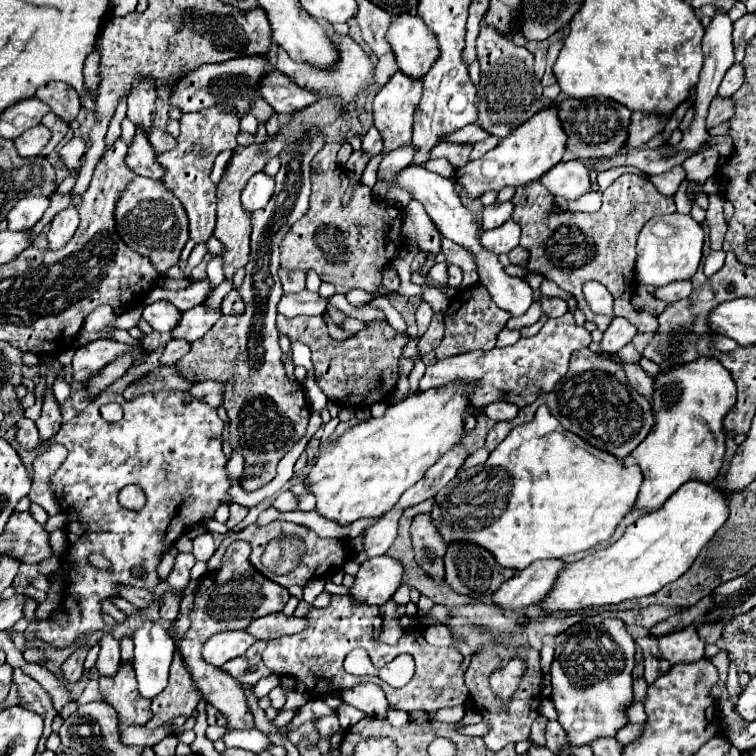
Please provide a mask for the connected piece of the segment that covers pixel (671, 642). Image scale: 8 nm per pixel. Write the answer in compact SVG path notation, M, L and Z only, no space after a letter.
M688 626L680 632L672 632L658 638L660 656L670 664L692 662L704 658L704 642L696 634L696 626Z

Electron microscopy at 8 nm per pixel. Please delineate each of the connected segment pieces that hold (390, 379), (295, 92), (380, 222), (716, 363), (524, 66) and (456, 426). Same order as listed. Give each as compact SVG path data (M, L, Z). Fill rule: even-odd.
M278 314L276 324L280 334L288 336L290 340L306 342L306 346L310 346L314 374L328 400L350 408L368 404L372 406L380 400L384 402L398 386L400 356L408 338L398 334L386 320L372 320L364 330L346 340L334 340L328 334L323 315L296 316L292 320L286 320L283 315Z
M278 70L268 74L268 80L264 80L264 86L260 86L260 92L280 116L290 116L292 112L314 104L322 96L320 92L300 88L294 80L280 74Z
M326 144L312 160L312 194L310 194L310 208L308 212L290 228L288 236L282 244L280 264L284 270L316 270L318 276L324 282L332 282L336 286L336 292L348 292L352 288L362 290L376 290L382 284L382 270L386 264L390 264L396 254L402 248L402 224L404 224L404 212L396 206L386 204L384 200L376 200L372 194L372 188L356 182L352 188L352 200L348 206L342 206L342 196L346 194L350 182L346 172L336 164L336 152L340 150L340 144Z
M698 356L688 364L660 370L654 376L654 394L650 404L654 426L638 448L624 458L624 466L638 464L644 472L636 508L644 508L646 512L658 510L684 482L712 482L718 476L726 452L724 418L736 404L736 384L720 360Z
M490 26L480 28L480 36L476 40L476 52L480 62L480 84L478 84L478 122L480 126L494 136L508 136L514 128L524 124L530 116L542 110L542 84L534 76L532 60L534 56L520 46L508 44L498 32Z
M454 380L438 388L416 392L390 404L382 418L358 422L330 442L310 468L306 482L316 496L316 512L338 524L392 510L404 490L414 486L426 470L464 438L464 418L476 382Z

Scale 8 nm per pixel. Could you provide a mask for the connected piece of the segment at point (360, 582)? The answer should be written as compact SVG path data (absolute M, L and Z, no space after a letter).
M388 554L370 558L360 566L350 594L354 598L360 598L360 602L382 606L398 590L402 574L404 564L398 558L392 558Z

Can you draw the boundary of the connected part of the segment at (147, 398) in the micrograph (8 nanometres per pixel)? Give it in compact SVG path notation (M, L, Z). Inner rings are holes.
M102 392L86 410L62 424L50 442L64 444L68 458L50 480L62 510L68 514L68 562L74 572L66 590L64 610L70 614L70 624L60 628L44 620L38 626L42 640L62 648L86 632L102 630L100 600L116 596L116 582L138 588L158 584L156 566L172 542L198 520L212 516L222 502L230 504L226 492L230 486L226 474L228 460L222 454L222 424L216 410L194 400L188 392L152 392L132 402L126 402L122 394ZM108 402L118 402L124 408L122 420L128 426L124 422L106 422L100 416L100 404ZM138 420L150 420L150 428L144 428ZM126 484L136 484L146 492L146 506L142 510L128 510L118 504L118 492ZM94 552L108 558L112 568L100 570L88 564ZM134 566L140 566L144 574L134 576Z

